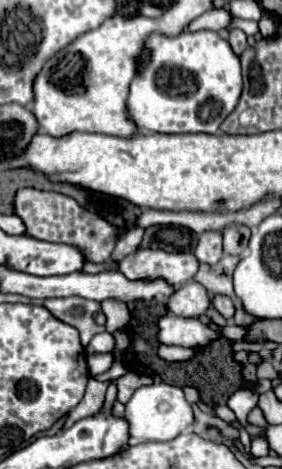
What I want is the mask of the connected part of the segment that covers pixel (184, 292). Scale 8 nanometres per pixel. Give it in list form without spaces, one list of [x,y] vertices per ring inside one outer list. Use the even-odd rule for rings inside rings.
[[[187,282],[175,290],[175,294],[167,300],[167,308],[171,314],[181,318],[199,318],[211,306],[211,294],[197,282]]]

